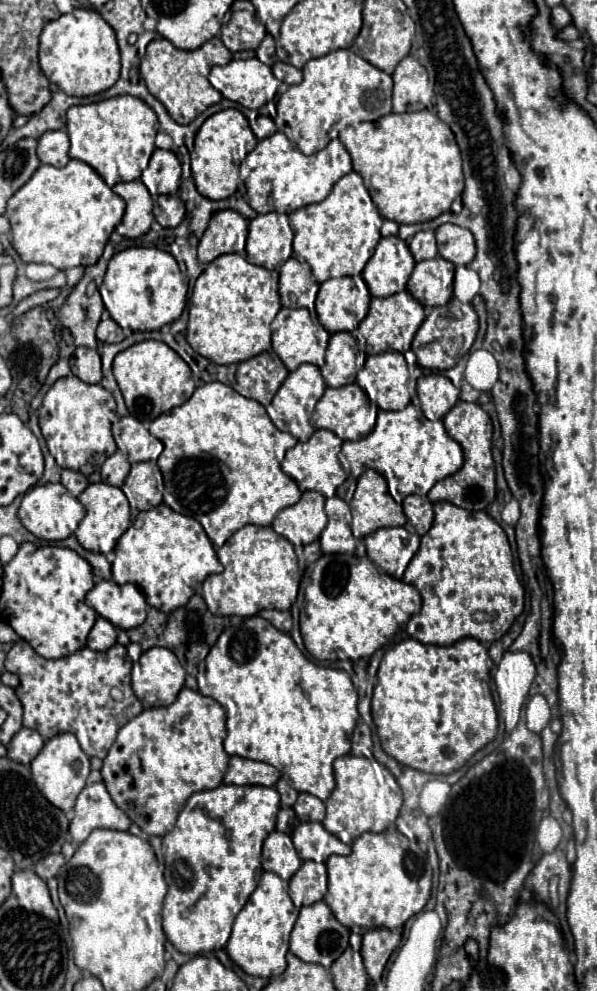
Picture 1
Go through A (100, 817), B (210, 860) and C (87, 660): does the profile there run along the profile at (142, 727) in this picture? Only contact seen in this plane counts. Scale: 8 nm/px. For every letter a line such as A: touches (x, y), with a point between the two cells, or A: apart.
A: touches (114, 802)
B: touches (185, 802)
C: touches (118, 731)

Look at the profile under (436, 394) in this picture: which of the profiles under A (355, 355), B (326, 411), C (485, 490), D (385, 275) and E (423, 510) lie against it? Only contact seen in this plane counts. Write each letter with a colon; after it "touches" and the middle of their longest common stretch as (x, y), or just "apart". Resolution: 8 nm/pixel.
A: apart
B: apart
C: touches (449, 410)
D: apart
E: apart

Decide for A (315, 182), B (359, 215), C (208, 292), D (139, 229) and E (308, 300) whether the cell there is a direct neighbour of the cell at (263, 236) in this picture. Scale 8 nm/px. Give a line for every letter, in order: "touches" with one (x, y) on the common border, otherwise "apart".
A: touches (274, 211)
B: touches (293, 235)
C: touches (259, 265)
D: apart
E: touches (284, 262)

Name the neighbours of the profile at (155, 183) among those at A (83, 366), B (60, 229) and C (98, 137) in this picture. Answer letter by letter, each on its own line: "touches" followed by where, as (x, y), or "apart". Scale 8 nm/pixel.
A: apart
B: apart
C: touches (147, 164)

